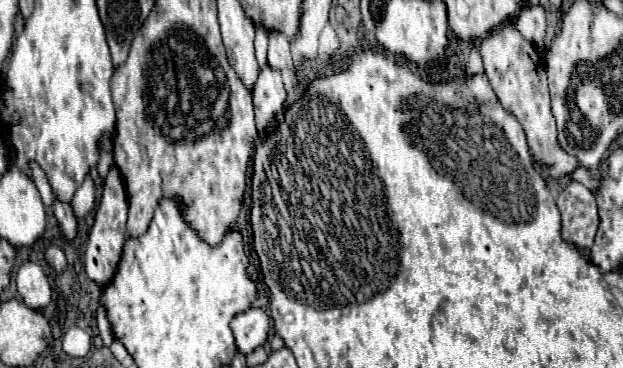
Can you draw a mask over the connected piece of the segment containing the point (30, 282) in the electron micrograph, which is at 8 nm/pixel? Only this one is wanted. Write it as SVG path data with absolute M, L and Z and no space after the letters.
M24 263L16 273L18 295L30 309L42 309L50 303L50 283L38 263Z

